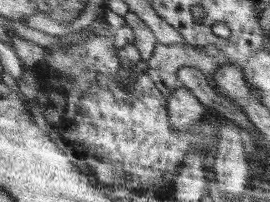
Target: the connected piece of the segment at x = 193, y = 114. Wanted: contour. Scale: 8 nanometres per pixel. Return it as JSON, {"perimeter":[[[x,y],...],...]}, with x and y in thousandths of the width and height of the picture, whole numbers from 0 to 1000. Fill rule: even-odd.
{"perimeter":[[[670,416],[619,485],[622,579],[630,579],[637,653],[681,653],[704,639],[711,604],[730,604],[756,574],[767,530],[711,465],[711,450]]]}

